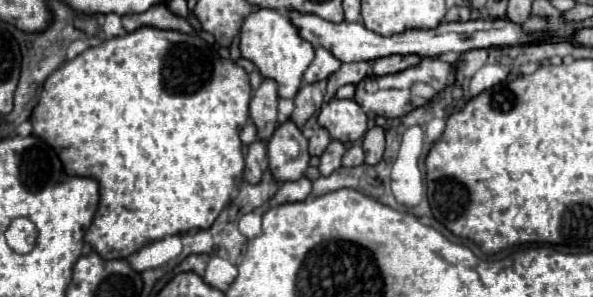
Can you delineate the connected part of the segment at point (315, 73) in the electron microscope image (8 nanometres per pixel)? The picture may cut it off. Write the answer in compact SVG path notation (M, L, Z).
M317 47L315 59L309 65L309 69L305 71L303 79L305 79L305 83L315 83L315 81L321 81L321 79L327 79L329 75L333 75L335 71L339 71L339 67L341 67L341 61L337 57L333 57L331 51Z

